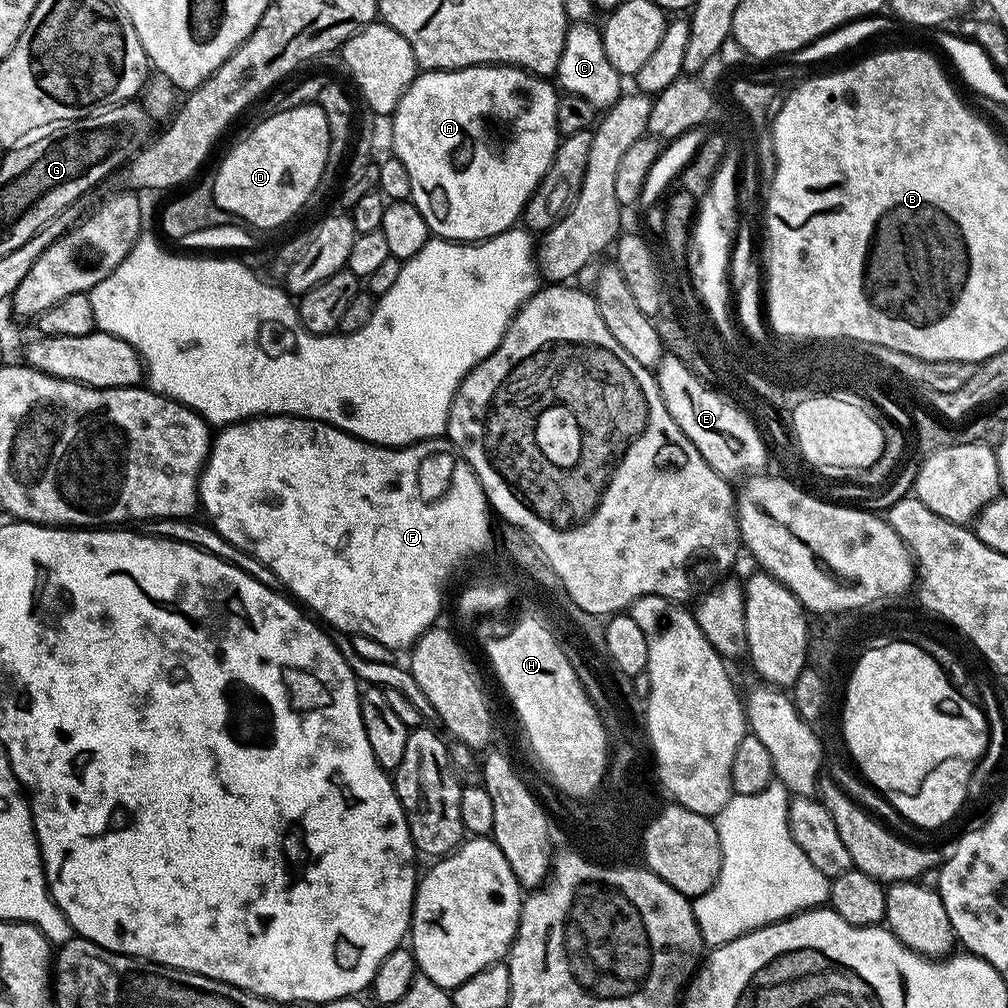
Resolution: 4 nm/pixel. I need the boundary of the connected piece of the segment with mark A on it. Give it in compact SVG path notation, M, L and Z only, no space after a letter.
M482 64L475 68L424 70L417 75L410 87L402 94L396 111L391 115L393 120L392 151L400 159L402 166L406 166L406 171L410 173L412 205L420 211L422 218L426 218L429 233L433 237L457 242L479 242L517 227L518 221L523 217L524 208L528 205L528 199L532 197L534 190L550 170L550 166L556 160L556 152L560 149L562 137L558 130L559 101L557 85L551 79L534 76L531 72L525 72L523 68Z

